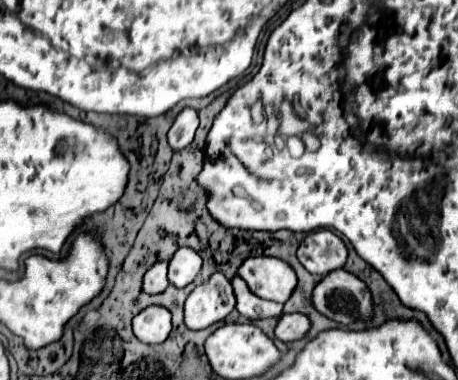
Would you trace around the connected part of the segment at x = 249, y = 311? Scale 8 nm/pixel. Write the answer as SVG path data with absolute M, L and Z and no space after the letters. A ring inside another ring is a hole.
M234 277L232 279L234 291L236 291L236 309L240 311L240 315L256 321L262 317L282 317L282 303L274 303L274 301L264 301L260 297L256 297L246 281L242 277Z

